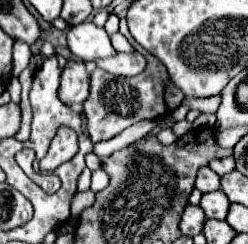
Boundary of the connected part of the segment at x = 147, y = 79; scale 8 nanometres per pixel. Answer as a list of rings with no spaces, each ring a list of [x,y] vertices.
[[[125,18],[120,19],[119,32],[127,34],[127,39],[135,50],[147,58],[147,68],[145,68],[145,72],[131,76],[131,78],[113,76],[105,70],[95,70],[91,74],[91,92],[89,92],[87,100],[83,102],[83,112],[87,118],[87,132],[89,132],[91,142],[111,140],[113,136],[121,134],[127,126],[131,126],[135,122],[155,120],[157,116],[163,116],[163,114],[175,110],[183,100],[183,94],[171,84],[171,80],[165,72],[165,66],[133,39]]]

